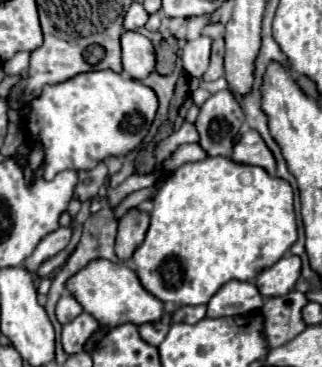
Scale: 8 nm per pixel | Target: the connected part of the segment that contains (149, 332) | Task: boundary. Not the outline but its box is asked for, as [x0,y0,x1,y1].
[138,321,170,345]

